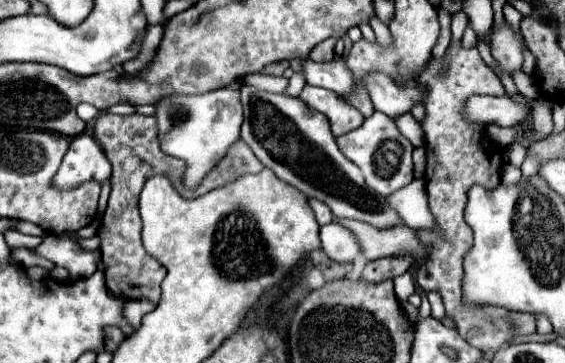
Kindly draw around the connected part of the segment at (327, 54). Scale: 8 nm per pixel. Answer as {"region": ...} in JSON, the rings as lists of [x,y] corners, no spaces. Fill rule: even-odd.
{"region":[[[332,37],[328,41],[322,41],[320,45],[316,45],[316,49],[312,49],[310,59],[316,63],[332,61],[334,59],[334,45],[336,45],[336,39],[332,39]]]}

